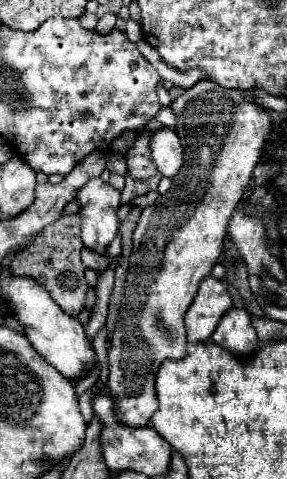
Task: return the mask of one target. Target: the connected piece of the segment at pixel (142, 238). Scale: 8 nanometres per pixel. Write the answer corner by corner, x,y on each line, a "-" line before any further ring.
199,82
193,88
185,90
185,94
173,100
171,110
177,116
177,136
181,138
181,144
185,148
185,162
179,174
173,178
171,190
159,196
155,204
147,206
137,222
125,292
109,346
107,388
111,392
111,398
115,400
115,416
121,424
131,428
147,426
155,408
159,406
155,392
155,374
159,366
169,358
181,360
187,356
187,330
183,316
197,294
199,282
211,274
211,268
223,252
229,218
243,198
253,168
261,160
267,136
271,132
269,114
261,106
243,98
241,90
223,88
215,82

